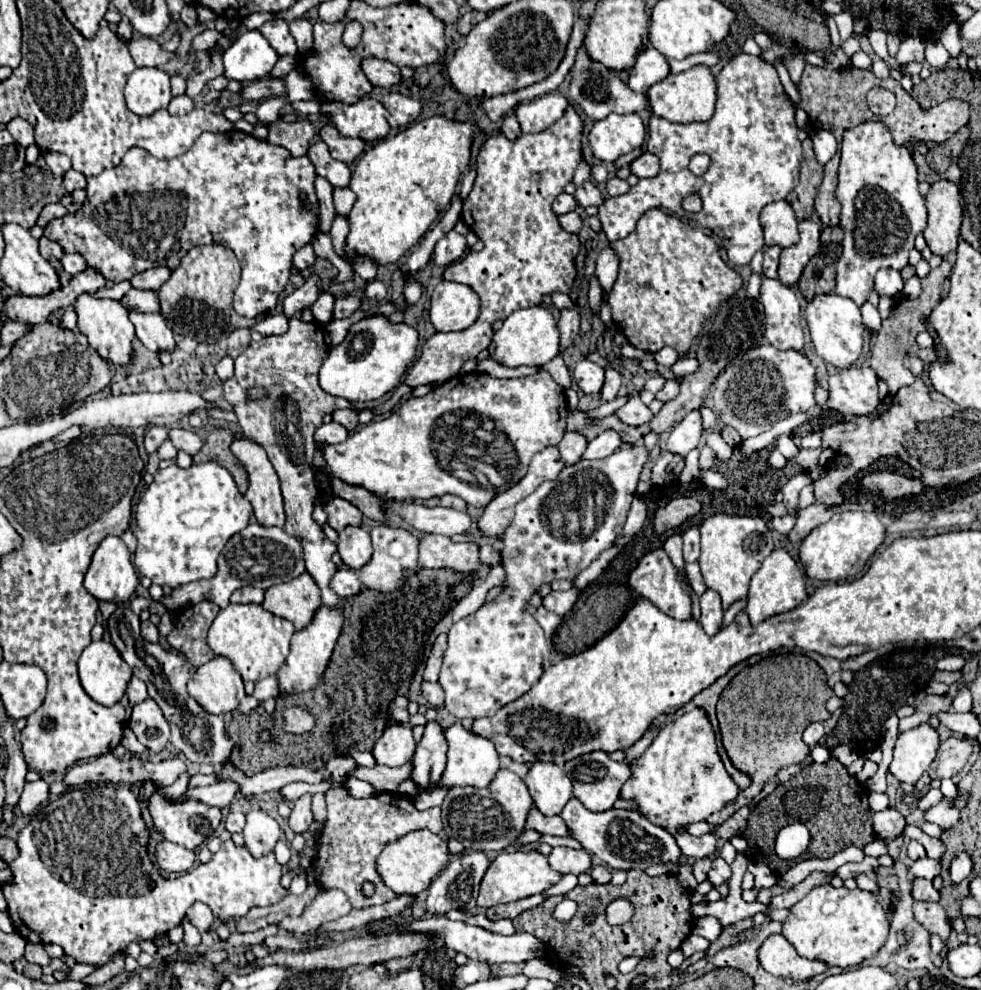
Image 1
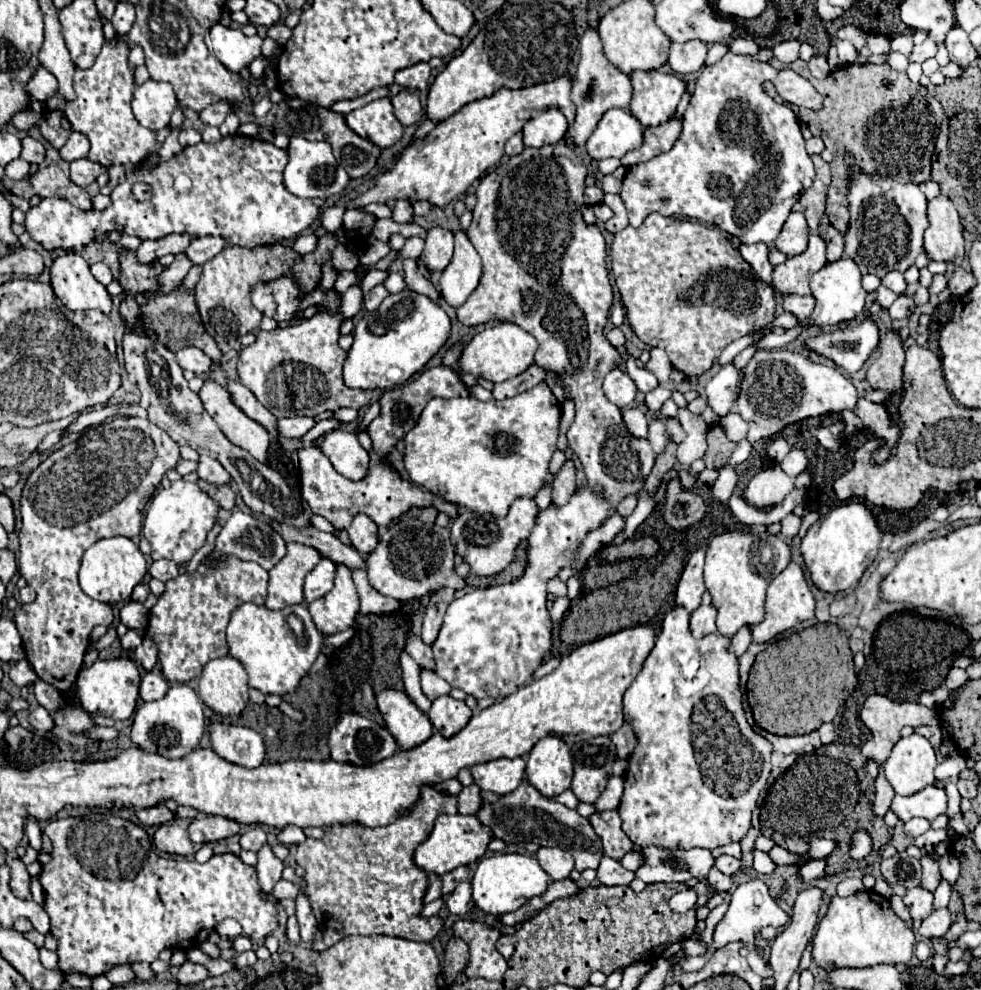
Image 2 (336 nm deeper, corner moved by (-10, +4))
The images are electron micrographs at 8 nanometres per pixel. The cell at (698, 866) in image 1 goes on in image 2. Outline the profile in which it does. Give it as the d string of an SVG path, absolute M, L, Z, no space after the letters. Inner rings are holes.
M712 868L708 874L708 884L716 890L716 892L728 892L732 888L732 878L724 876L722 872L718 872L718 868Z

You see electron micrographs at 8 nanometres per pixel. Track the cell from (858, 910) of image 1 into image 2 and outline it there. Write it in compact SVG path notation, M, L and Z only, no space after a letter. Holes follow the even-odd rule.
M856 892L848 898L834 896L826 916L816 926L814 934L814 962L832 972L834 968L870 968L874 964L906 964L912 958L914 934L900 920L890 902L876 892Z

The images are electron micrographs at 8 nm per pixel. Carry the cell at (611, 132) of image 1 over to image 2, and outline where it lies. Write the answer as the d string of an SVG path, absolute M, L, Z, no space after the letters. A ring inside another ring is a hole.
M612 108L606 110L598 122L594 134L586 142L586 150L594 160L622 158L626 152L642 146L642 124L630 114L630 110Z

